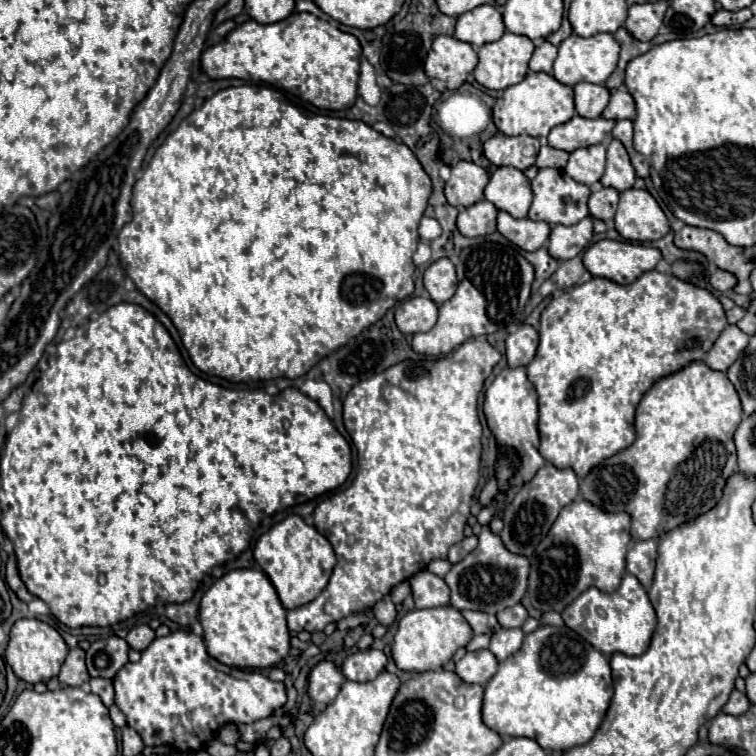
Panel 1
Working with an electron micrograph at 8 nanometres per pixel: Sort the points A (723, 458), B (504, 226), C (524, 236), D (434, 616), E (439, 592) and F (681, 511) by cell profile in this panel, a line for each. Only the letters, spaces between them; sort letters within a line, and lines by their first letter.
A F
B C
D
E

